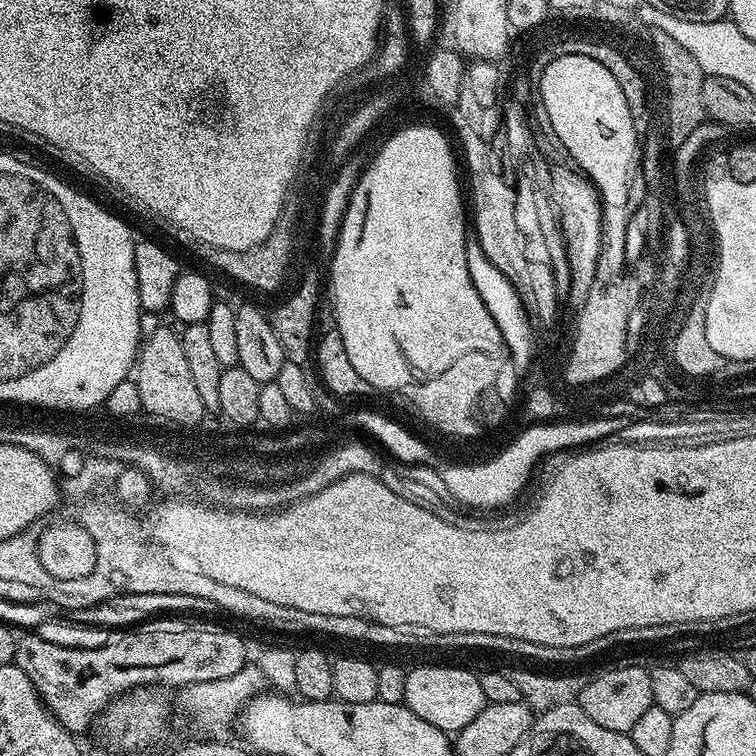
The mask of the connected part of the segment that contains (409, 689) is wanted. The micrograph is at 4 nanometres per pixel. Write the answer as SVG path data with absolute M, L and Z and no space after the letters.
M424 664L408 672L404 703L414 710L414 714L418 714L418 718L430 722L430 726L438 726L438 730L455 734L478 718L486 701L482 694L482 682L475 671L447 668L444 664Z

